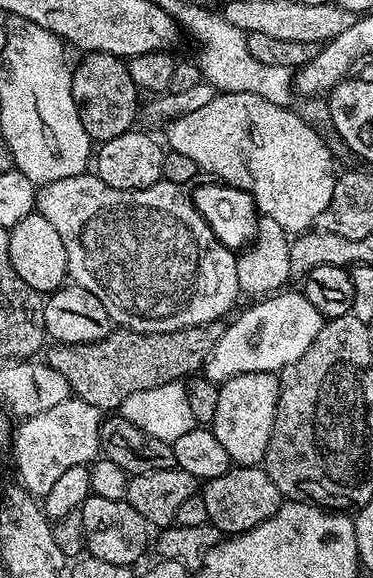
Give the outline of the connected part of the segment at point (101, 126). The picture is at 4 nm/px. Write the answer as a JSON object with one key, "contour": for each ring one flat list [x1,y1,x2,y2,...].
{"contour":[[86,53,83,58,83,61,79,65,75,64,72,69,72,99,76,103,80,123,84,123,84,131,88,131,91,142,101,143,108,139,116,139,116,135,124,135,135,128,140,90,136,83,132,83,132,75,123,58,107,53]]}

